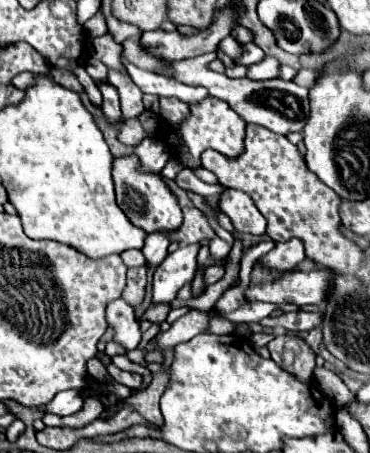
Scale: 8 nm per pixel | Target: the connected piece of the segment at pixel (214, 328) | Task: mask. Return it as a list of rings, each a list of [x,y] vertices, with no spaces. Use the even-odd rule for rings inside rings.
[[[212,317],[210,319],[208,333],[217,335],[231,334],[234,330],[234,325],[227,319]]]

